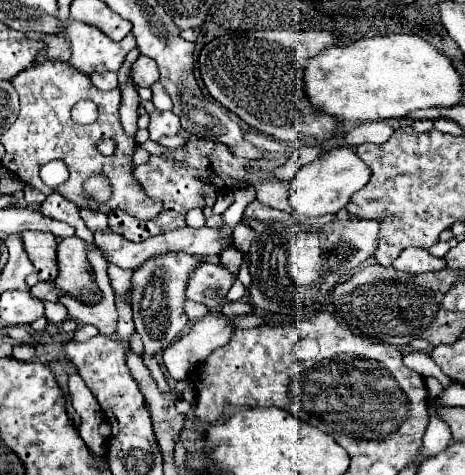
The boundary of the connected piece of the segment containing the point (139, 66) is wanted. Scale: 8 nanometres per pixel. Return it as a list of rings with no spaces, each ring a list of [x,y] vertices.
[[[138,56],[138,60],[132,64],[132,80],[136,86],[150,86],[158,80],[158,66],[148,56]]]

